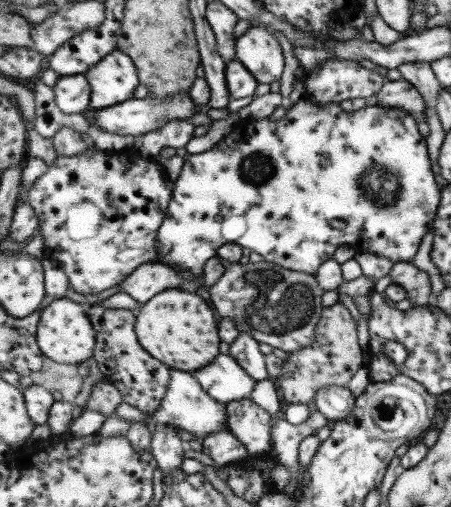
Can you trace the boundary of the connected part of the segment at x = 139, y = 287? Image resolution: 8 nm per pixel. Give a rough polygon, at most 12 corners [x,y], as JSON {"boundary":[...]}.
{"boundary":[[142,265],[121,285],[83,296],[68,289],[63,298],[86,313],[116,293],[143,305],[157,293],[187,288],[171,265]]}

